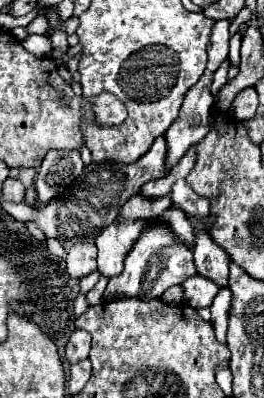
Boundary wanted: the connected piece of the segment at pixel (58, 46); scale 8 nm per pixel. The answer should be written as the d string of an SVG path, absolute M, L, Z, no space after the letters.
M57 30L51 40L53 40L53 54L51 54L51 58L57 60L59 66L63 66L63 56L65 56L65 52L67 52L67 48L69 48L69 44L67 44L67 34L65 34L63 30Z

